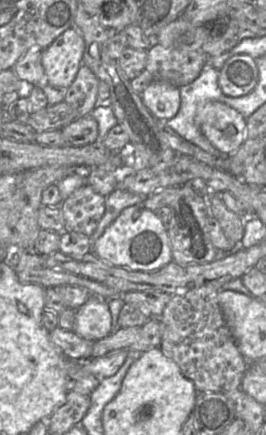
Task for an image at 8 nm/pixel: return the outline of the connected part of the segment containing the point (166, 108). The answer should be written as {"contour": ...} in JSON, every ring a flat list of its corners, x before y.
{"contour":[[153,79,142,91,141,98,155,117,170,119,178,113,180,108,179,88,169,82]]}

